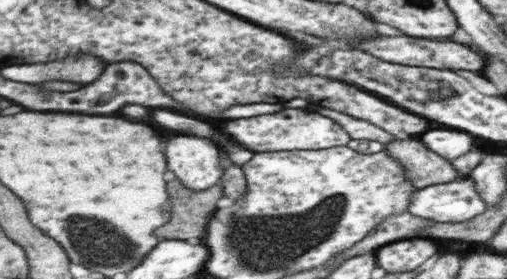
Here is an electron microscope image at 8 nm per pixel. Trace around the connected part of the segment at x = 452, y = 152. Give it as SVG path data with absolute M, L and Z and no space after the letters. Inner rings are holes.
M431 130L418 139L428 150L449 162L475 148L471 136L465 132L457 132L457 130Z

